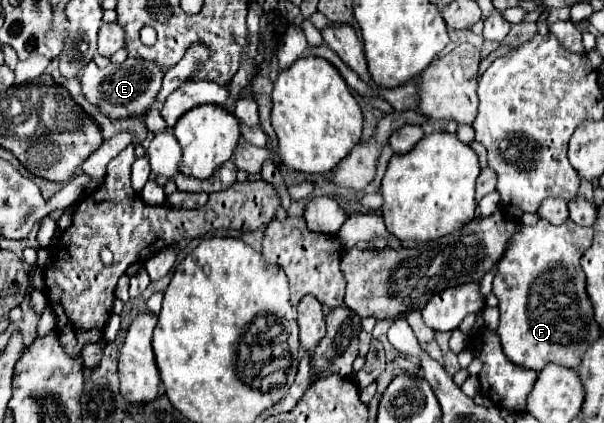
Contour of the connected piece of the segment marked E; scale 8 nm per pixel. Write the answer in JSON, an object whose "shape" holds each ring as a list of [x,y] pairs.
{"shape":[[[127,57],[121,65],[107,65],[105,69],[99,69],[95,63],[89,63],[81,77],[81,91],[83,97],[97,105],[97,109],[109,117],[109,119],[127,119],[133,115],[143,115],[155,101],[155,95],[159,93],[163,79],[163,71],[149,61]]]}

